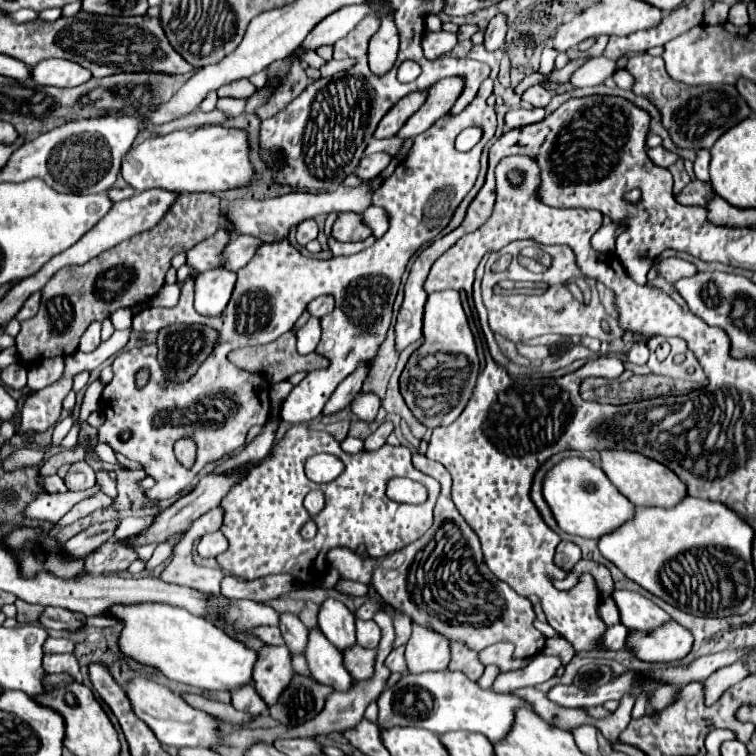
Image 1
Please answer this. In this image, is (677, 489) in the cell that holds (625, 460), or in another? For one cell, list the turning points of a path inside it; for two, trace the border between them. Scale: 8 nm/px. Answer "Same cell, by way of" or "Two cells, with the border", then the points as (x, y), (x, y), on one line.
Same cell, by way of (649, 481)

